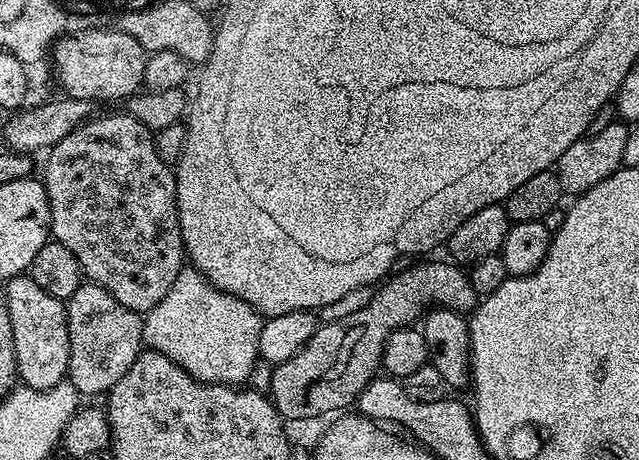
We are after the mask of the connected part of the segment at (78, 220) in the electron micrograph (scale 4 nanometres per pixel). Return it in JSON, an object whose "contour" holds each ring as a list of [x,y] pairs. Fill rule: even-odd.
{"contour":[[[127,111],[112,112],[109,116],[96,114],[93,115],[91,120],[85,120],[74,130],[70,130],[70,134],[66,134],[66,138],[62,138],[62,142],[58,142],[53,148],[47,149],[47,156],[48,161],[44,164],[42,179],[50,206],[48,227],[51,239],[57,244],[66,246],[66,250],[70,250],[70,254],[74,254],[74,258],[78,258],[81,273],[91,283],[105,288],[111,296],[118,298],[118,302],[122,302],[122,306],[126,306],[131,312],[143,314],[149,312],[154,306],[158,306],[158,302],[162,302],[162,298],[166,298],[166,290],[170,290],[170,286],[174,286],[174,278],[178,278],[178,274],[186,267],[186,257],[184,243],[182,242],[182,230],[178,222],[176,174],[173,165],[162,162],[162,158],[158,158],[155,135],[149,128],[142,126],[142,122],[138,122],[138,118],[129,116]]]}

